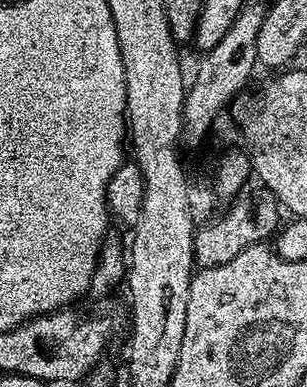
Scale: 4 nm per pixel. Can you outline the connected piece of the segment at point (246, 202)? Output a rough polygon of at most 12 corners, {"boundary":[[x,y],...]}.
{"boundary":[[257,189],[193,232],[198,268],[225,265],[278,230]]}

